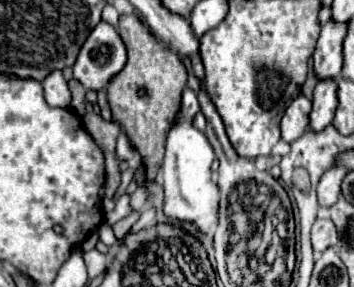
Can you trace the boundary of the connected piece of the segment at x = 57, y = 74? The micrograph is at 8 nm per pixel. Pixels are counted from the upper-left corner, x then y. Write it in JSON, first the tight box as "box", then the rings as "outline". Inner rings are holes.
{"box":[42,70,72,108],"outline":[[[54,70],[52,74],[48,74],[48,78],[44,78],[42,86],[44,86],[44,94],[46,94],[46,100],[50,106],[56,106],[56,108],[68,108],[70,106],[72,96],[70,96],[68,84],[66,84],[60,70]]]}

